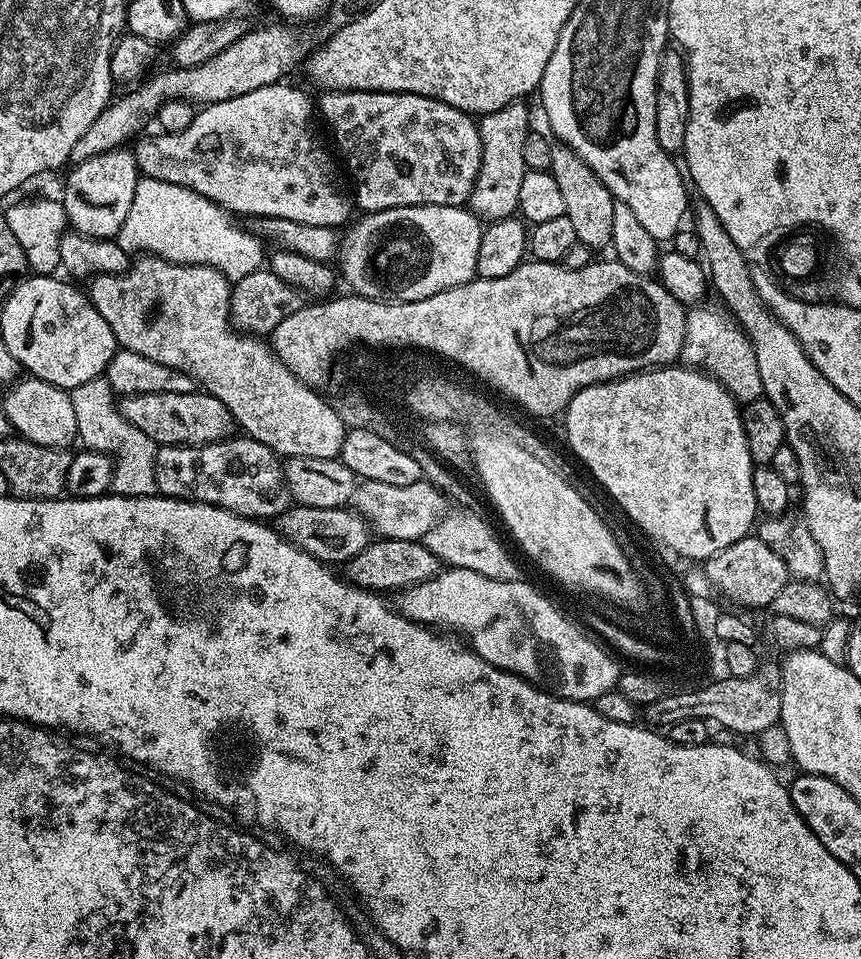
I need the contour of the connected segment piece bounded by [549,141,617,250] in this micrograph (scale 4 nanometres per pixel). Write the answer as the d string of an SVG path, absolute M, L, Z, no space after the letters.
M555 141L551 146L549 172L557 183L558 190L562 190L562 202L566 205L564 215L570 218L577 241L594 250L607 249L612 243L610 230L614 227L614 206L617 203L610 190L606 190L601 179L572 148L560 141Z

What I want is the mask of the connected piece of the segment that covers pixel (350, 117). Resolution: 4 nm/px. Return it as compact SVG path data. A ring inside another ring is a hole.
M324 92L318 100L318 116L324 119L332 140L336 143L335 151L340 151L339 159L348 163L348 172L352 175L351 195L354 204L361 213L381 212L400 206L422 206L433 204L434 206L461 206L467 205L472 198L474 182L478 178L478 170L482 162L482 138L480 137L480 125L469 113L458 110L454 106L446 106L446 102L438 102L434 98L426 98L422 94L410 94L409 92Z

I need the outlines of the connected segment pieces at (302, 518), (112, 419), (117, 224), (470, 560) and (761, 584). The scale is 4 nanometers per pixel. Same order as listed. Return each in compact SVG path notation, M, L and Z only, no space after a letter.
M296 504L276 517L274 527L285 540L329 566L347 564L370 542L368 521L348 506L331 508L330 506Z
M96 377L89 382L82 383L69 391L73 403L75 428L77 441L82 442L81 447L87 451L106 453L114 459L111 478L111 493L120 497L146 497L157 493L154 482L154 458L156 457L157 445L148 434L142 433L138 426L121 414L119 407L115 404L114 393L107 377Z
M124 146L112 148L94 158L79 161L75 167L64 184L62 195L71 231L103 240L113 239L120 232L122 222L126 222L130 202L134 202L136 181L141 179L140 171L136 168L135 151Z
M448 510L440 517L439 522L422 538L430 554L440 560L441 565L462 570L474 570L474 574L482 574L495 580L517 579L516 564L508 557L502 541L496 532L479 516L476 510Z
M756 534L742 537L738 542L726 546L726 550L718 550L718 554L703 561L702 571L706 574L709 585L715 591L717 588L726 599L733 600L734 603L741 604L744 608L767 609L776 599L783 596L784 587L790 582L788 567L784 559L778 554L774 554L774 550L770 550L770 546L766 546L766 542L762 542L759 535Z

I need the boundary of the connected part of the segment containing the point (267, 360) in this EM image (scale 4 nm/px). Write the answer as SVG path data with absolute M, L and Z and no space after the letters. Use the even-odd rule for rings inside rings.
M145 255L131 265L127 272L115 272L105 276L93 276L86 295L94 310L106 318L110 330L114 330L117 345L125 352L142 354L170 366L196 381L203 391L209 392L226 410L243 435L270 446L281 458L330 458L337 459L342 450L346 427L332 409L327 399L323 400L317 389L303 384L277 358L275 352L263 339L234 330L230 319L232 284L218 270L205 264L172 264L159 256Z

